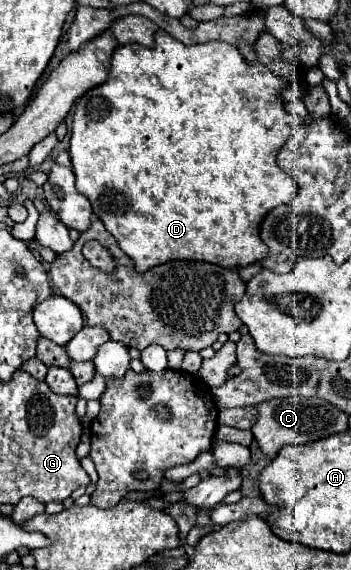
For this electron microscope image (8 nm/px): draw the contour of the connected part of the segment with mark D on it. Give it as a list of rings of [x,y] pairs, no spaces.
[[[158,30],[154,40],[156,40],[154,48],[144,48],[138,44],[118,46],[112,54],[108,80],[100,86],[90,88],[82,98],[78,98],[74,118],[72,118],[69,146],[72,168],[76,176],[76,188],[78,192],[84,192],[84,196],[94,204],[94,212],[98,212],[98,218],[116,238],[118,246],[134,260],[136,272],[146,272],[148,268],[164,264],[168,260],[204,260],[204,262],[212,262],[220,266],[234,266],[234,268],[260,262],[260,258],[268,254],[266,246],[260,242],[260,236],[258,236],[260,222],[272,208],[280,204],[288,204],[296,196],[294,178],[286,176],[284,170],[280,170],[276,164],[276,156],[282,144],[296,130],[296,124],[298,124],[296,116],[292,116],[286,110],[284,98],[282,98],[282,92],[290,84],[286,78],[274,74],[262,62],[258,60],[248,62],[240,54],[240,50],[236,50],[236,46],[232,44],[212,40],[204,44],[186,46],[164,30]]]

